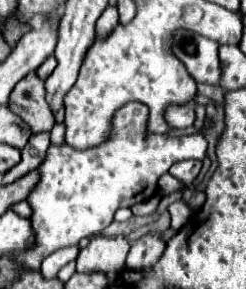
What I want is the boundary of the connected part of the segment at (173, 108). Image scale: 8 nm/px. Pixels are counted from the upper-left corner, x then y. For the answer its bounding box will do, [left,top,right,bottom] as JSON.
[166,105,194,129]

